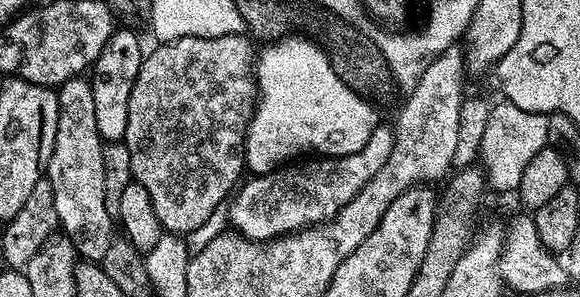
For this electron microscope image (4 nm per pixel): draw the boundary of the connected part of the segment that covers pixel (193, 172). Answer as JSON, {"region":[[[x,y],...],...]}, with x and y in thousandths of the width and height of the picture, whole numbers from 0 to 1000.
{"region":[[[393,114],[372,128],[303,128],[274,145],[250,178],[241,222],[241,249],[234,249],[234,276],[228,290],[228,330],[221,330],[221,424],[214,481],[226,522],[226,586],[229,603],[262,667],[262,694],[269,694],[269,727],[276,734],[281,771],[288,785],[322,788],[340,764],[352,761],[367,714],[384,697],[383,670],[395,663],[405,643],[403,616],[419,603],[417,579],[424,566],[424,441],[431,401],[438,394],[440,360],[448,333],[445,303],[445,259],[441,253],[441,162],[433,125],[424,114]]]}

